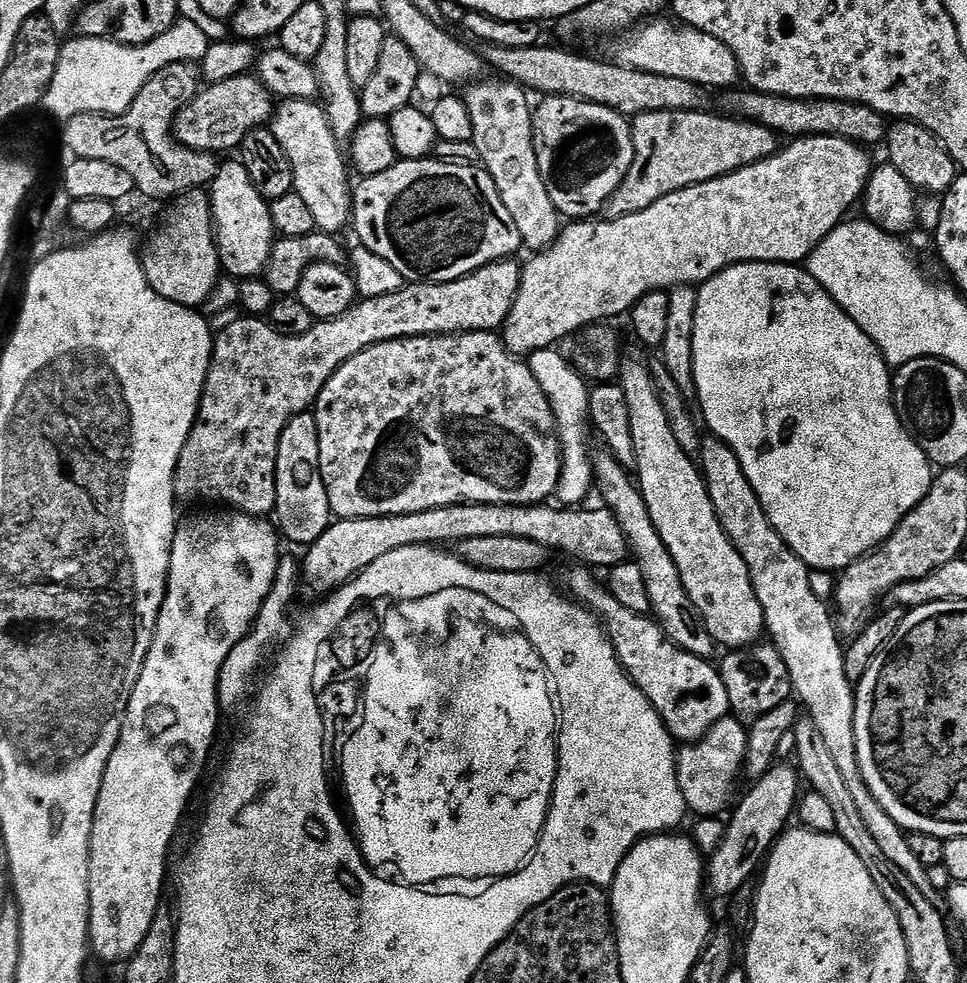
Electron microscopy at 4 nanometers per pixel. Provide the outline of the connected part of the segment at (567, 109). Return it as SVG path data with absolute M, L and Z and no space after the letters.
M544 96L541 101L540 105L537 103L532 109L532 137L534 138L534 154L538 154L538 170L542 174L542 182L546 182L546 190L550 193L550 202L554 202L554 206L564 218L592 218L603 213L608 200L618 190L618 186L622 186L622 182L634 162L631 123L620 113L589 100L575 100L572 96Z

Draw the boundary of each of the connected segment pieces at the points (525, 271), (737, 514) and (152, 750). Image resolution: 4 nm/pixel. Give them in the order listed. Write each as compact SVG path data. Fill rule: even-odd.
M802 136L788 142L788 145L781 147L770 158L760 160L756 164L751 164L745 168L739 168L736 172L731 172L725 176L719 176L713 180L707 180L701 184L695 184L689 188L678 190L674 194L666 194L658 198L646 210L632 212L628 216L618 216L615 218L596 218L591 222L568 222L560 229L560 236L549 248L543 252L537 252L531 257L532 261L526 263L520 270L520 285L516 291L516 297L512 300L512 309L508 317L504 320L502 329L502 339L504 345L514 356L527 358L532 353L559 345L559 340L567 338L571 332L587 329L589 326L599 325L601 322L612 322L615 316L631 313L632 308L646 294L651 292L663 292L677 288L682 284L699 286L705 284L710 278L714 278L722 270L726 270L735 264L794 264L799 265L807 261L808 256L849 215L848 211L852 207L857 207L858 201L863 197L868 184L874 164L868 161L868 156L863 147L855 140L844 140L842 137L834 136Z
M714 435L701 439L698 467L722 530L730 538L734 550L742 554L742 562L746 562L754 594L758 594L758 602L764 611L767 635L782 654L786 670L790 670L795 699L802 708L804 703L804 708L808 711L805 712L807 719L818 726L830 755L834 757L834 762L850 789L854 806L858 806L858 814L862 814L862 823L866 830L870 830L874 842L878 842L879 848L886 853L886 858L890 858L890 862L894 862L898 870L906 873L910 882L914 882L914 886L918 886L918 890L922 890L928 900L935 901L938 893L927 882L928 869L922 866L922 862L918 862L918 858L910 850L904 829L898 826L898 822L894 822L894 818L890 818L890 814L886 814L886 810L882 810L860 773L858 748L854 738L856 694L854 686L846 678L844 648L836 630L833 613L829 605L817 598L814 590L810 590L808 565L790 551L774 526L770 526L758 502L758 494L754 494L754 486L750 486L742 464L738 462L728 443Z
M212 510L205 516L192 516L188 521L177 527L172 539L172 561L168 571L168 590L164 593L164 601L160 607L160 613L156 619L156 629L152 631L152 645L144 659L144 665L140 667L140 677L130 694L128 709L122 722L122 730L118 742L114 746L114 754L106 762L106 774L102 778L102 790L98 790L98 806L94 810L94 826L90 838L90 878L88 889L90 890L90 914L88 915L88 939L91 951L100 960L108 964L123 965L136 953L138 946L142 946L142 938L150 931L150 926L156 917L156 911L161 908L160 895L164 892L164 871L168 868L168 851L172 848L172 839L180 828L180 819L188 808L188 799L204 772L204 763L212 752L212 743L216 740L216 727L220 724L220 671L230 658L230 650L242 642L256 623L256 615L262 610L266 598L276 581L276 571L280 568L282 553L280 553L281 537L277 529L267 519L257 516L248 516L245 512L235 510Z

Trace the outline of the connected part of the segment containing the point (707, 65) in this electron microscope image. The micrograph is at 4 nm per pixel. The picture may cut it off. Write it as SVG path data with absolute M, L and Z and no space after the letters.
M649 19L621 35L612 48L611 59L623 68L637 68L666 78L682 78L682 82L694 82L705 90L728 90L737 83L735 80L741 79L742 73L734 50L730 50L726 42L718 42L714 34L690 28L675 19L664 19Z

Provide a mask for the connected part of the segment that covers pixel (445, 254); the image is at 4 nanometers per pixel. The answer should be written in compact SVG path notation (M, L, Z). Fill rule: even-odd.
M435 158L397 159L390 170L365 176L359 183L355 185L352 194L351 231L356 231L356 240L360 246L373 251L409 284L454 282L496 260L515 257L515 252L521 251L518 226L514 226L506 206L502 206L494 178L490 178L483 166L450 164Z

